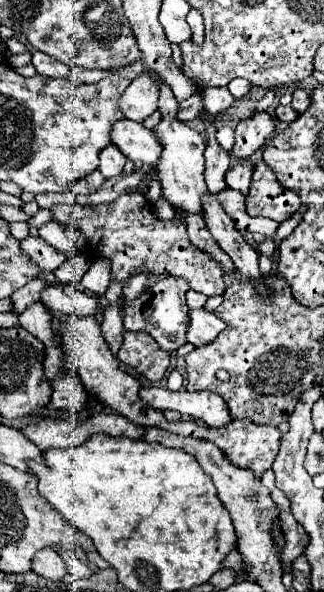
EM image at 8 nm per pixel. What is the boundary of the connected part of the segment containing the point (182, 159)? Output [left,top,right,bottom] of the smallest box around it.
[144,70,208,214]

